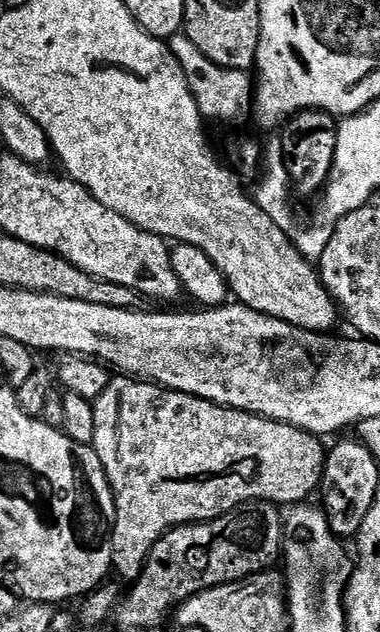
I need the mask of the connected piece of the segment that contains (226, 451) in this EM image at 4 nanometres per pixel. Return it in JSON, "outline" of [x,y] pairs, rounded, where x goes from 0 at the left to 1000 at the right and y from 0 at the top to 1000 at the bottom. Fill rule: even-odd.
{"outline":[[[342,593],[295,595],[245,639],[245,709],[271,728],[271,744],[303,791],[303,828],[287,851],[292,897],[334,922],[350,922],[376,908],[376,892],[400,866],[468,832],[555,824],[611,812],[653,793],[713,793],[737,802],[766,802],[800,794],[826,774],[832,778],[842,772],[861,710],[832,687],[805,685],[761,669],[566,641]]]}

